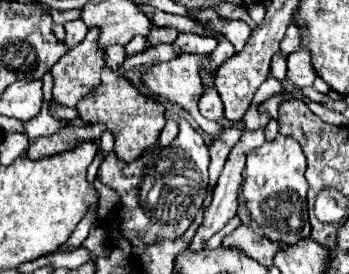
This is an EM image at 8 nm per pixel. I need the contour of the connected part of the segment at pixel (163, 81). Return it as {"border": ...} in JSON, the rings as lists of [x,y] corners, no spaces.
{"border":[[[181,54],[169,62],[161,62],[153,68],[147,70],[147,74],[143,76],[143,84],[145,88],[149,88],[155,96],[163,98],[163,100],[169,100],[169,102],[175,102],[179,104],[181,108],[185,108],[192,118],[196,121],[198,126],[207,134],[209,134],[213,140],[219,138],[221,132],[224,130],[224,126],[216,121],[206,119],[197,110],[197,98],[201,96],[203,92],[203,82],[201,82],[201,76],[199,76],[199,68],[205,68],[209,62],[209,56],[197,56],[197,54]]]}

